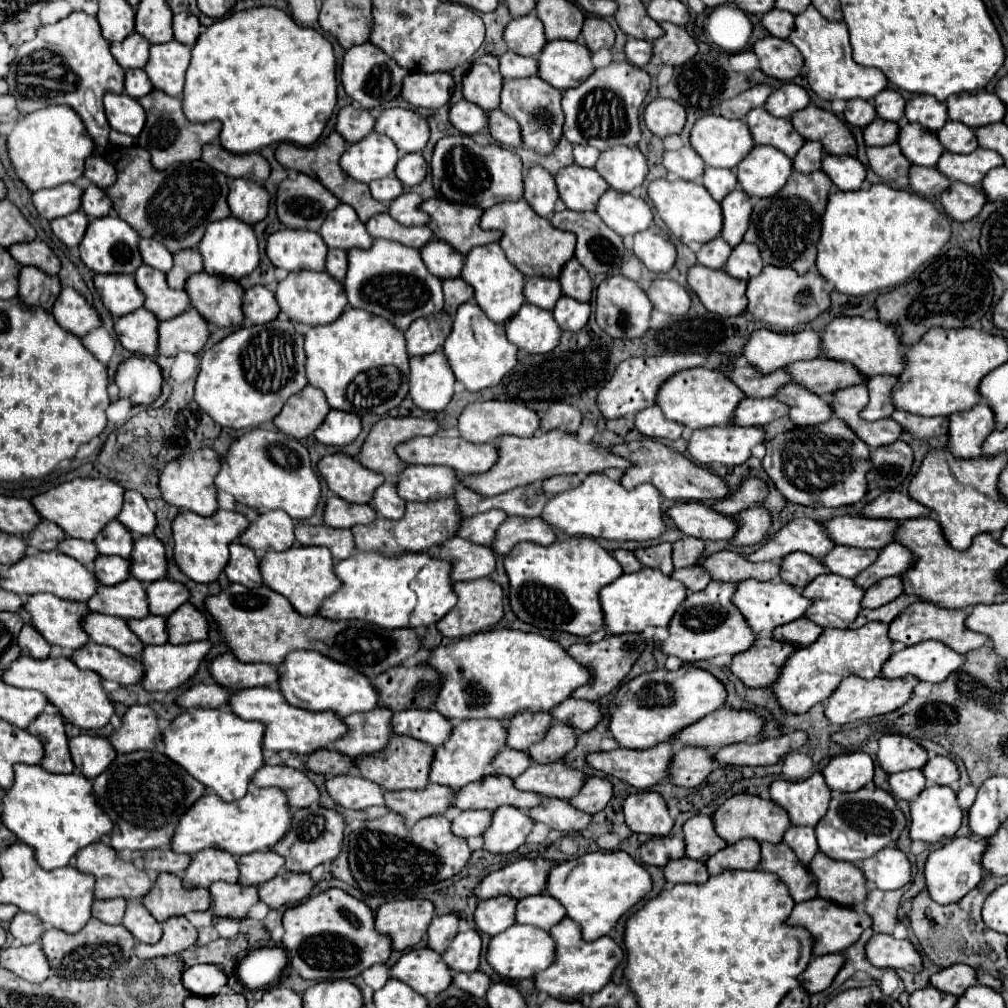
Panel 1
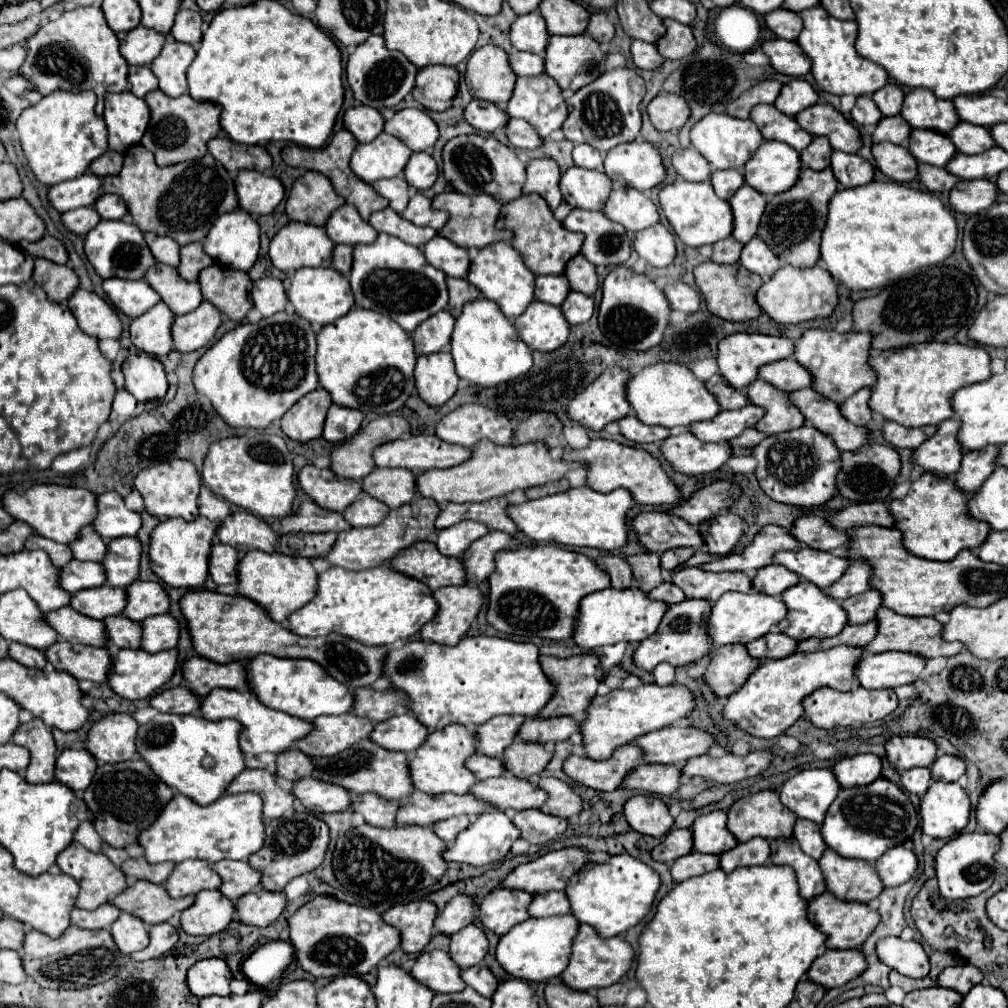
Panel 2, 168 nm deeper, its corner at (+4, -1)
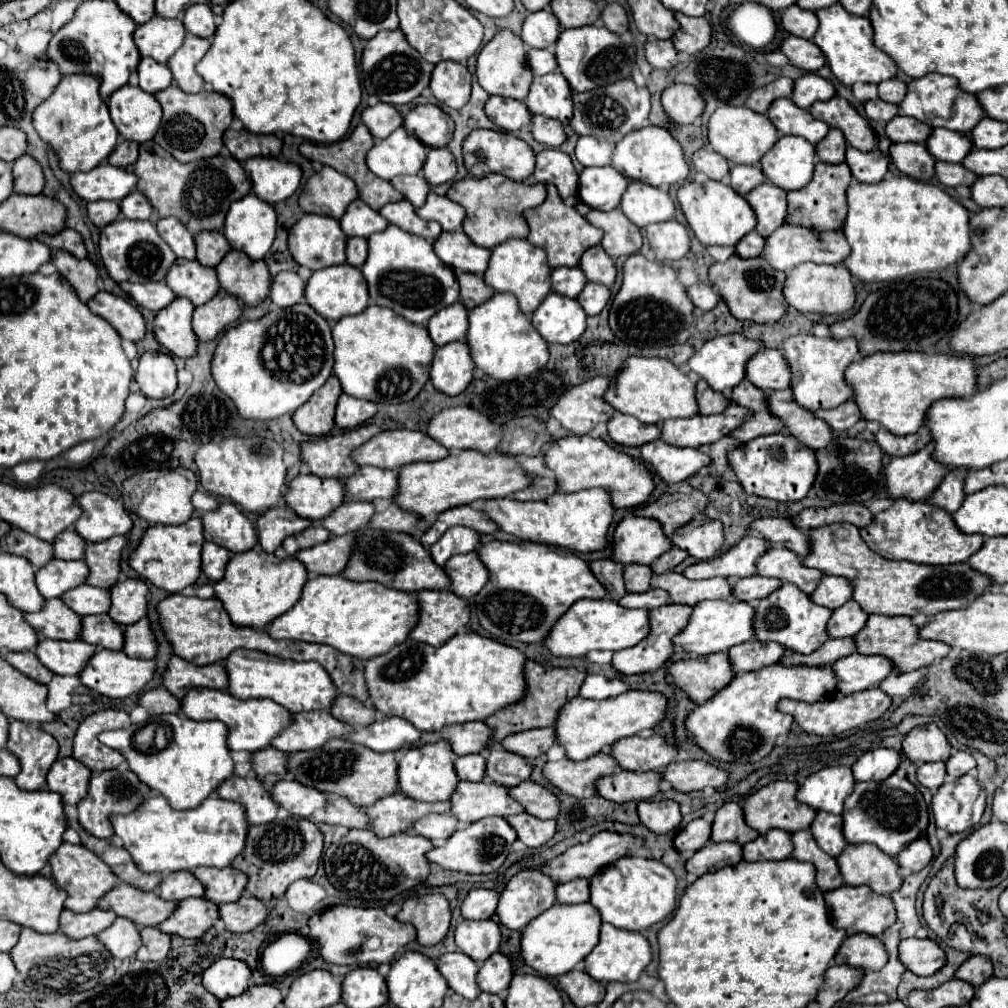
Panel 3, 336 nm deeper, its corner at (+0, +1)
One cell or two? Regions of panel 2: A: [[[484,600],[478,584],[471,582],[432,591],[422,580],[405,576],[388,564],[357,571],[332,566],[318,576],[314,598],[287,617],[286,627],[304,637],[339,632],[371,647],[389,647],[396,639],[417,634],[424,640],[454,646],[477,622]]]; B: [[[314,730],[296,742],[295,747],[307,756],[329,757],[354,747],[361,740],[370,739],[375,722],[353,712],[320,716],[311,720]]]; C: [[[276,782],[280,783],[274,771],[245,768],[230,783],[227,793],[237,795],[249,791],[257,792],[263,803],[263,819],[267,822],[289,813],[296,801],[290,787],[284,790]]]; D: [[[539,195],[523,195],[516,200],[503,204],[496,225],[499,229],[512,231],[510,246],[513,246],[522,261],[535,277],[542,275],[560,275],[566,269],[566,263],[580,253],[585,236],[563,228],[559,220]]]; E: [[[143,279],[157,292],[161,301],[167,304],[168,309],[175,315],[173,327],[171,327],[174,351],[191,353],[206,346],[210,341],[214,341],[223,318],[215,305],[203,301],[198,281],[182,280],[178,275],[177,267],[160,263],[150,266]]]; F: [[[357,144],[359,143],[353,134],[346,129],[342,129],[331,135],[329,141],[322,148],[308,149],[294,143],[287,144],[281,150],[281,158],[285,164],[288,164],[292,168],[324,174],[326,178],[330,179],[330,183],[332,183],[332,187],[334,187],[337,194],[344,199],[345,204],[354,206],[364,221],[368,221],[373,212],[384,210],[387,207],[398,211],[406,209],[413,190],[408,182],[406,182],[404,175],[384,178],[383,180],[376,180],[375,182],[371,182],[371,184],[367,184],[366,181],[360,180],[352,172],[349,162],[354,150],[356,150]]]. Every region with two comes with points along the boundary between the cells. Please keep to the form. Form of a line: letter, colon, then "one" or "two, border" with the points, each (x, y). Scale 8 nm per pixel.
A: two, border (433, 591), (433, 598), (438, 606), (437, 612), (419, 630), (419, 633)
B: one
C: one
D: one
E: two, border (202, 300), (192, 311), (175, 315)
F: two, border (371, 184), (371, 187), (388, 202), (389, 206)

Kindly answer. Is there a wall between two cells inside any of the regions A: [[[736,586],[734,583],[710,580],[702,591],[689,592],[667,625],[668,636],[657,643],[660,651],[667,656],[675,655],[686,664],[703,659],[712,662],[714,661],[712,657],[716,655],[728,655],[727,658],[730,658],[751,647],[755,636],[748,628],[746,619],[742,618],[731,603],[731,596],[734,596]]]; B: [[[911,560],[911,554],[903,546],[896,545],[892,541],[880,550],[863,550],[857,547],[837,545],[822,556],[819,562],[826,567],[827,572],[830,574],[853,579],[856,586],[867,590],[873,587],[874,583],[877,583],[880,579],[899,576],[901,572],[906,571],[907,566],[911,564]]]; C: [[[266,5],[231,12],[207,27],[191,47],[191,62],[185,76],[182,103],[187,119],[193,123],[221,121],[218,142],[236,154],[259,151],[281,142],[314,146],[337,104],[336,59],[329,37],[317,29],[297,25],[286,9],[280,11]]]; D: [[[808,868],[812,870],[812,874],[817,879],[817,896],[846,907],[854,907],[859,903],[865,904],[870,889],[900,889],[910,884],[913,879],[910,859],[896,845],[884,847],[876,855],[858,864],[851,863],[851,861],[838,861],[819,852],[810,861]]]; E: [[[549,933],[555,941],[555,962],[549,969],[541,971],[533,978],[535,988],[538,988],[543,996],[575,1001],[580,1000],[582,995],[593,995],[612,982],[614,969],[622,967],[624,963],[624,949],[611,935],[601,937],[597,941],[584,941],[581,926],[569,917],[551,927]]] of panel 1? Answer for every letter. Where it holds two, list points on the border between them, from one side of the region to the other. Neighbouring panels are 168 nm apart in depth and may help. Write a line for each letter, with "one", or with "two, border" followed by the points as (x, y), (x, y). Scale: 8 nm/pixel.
A: one
B: two, border (879, 550), (873, 561), (853, 579)
C: one
D: two, border (858, 864), (864, 876), (870, 888)
E: one

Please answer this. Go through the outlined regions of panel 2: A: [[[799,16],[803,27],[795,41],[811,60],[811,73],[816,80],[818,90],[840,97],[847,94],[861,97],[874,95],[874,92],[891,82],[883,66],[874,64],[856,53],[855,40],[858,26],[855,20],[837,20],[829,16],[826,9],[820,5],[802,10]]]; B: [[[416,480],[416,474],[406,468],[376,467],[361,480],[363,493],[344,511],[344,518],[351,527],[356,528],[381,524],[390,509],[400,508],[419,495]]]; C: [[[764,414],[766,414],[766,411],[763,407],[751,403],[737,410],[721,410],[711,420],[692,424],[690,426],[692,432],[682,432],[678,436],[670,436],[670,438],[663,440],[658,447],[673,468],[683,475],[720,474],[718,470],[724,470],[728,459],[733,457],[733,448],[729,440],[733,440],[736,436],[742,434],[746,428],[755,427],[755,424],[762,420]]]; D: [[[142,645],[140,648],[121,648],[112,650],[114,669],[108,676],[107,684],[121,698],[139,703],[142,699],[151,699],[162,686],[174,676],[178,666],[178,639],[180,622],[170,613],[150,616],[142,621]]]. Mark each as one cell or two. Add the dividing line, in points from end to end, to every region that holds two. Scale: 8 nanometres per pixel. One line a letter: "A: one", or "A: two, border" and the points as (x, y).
A: one
B: two, border (363, 493), (366, 492), (370, 496), (381, 500), (390, 508)
C: two, border (691, 433), (707, 442), (728, 441)
D: two, border (140, 647), (150, 652), (175, 648)

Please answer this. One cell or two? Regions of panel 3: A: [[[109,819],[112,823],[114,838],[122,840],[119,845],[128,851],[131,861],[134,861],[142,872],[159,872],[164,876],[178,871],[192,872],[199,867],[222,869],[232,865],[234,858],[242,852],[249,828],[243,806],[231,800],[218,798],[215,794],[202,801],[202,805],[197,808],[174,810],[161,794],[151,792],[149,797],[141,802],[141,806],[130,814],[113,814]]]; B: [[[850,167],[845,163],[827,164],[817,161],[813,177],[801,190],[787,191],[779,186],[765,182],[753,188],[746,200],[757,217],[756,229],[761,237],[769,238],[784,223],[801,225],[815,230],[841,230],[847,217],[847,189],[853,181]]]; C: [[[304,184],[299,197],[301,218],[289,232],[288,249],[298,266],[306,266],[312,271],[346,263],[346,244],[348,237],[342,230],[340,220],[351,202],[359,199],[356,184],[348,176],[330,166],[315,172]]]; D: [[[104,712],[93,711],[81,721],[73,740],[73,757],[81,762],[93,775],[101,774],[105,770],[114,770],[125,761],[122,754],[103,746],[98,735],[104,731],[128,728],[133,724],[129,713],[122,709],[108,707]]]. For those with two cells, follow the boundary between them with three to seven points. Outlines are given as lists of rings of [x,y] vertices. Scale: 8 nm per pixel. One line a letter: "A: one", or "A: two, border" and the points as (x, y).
A: one
B: two, border (787, 191), (786, 207), (786, 222)
C: two, border (302, 213), (309, 212), (326, 215), (338, 221)
D: one

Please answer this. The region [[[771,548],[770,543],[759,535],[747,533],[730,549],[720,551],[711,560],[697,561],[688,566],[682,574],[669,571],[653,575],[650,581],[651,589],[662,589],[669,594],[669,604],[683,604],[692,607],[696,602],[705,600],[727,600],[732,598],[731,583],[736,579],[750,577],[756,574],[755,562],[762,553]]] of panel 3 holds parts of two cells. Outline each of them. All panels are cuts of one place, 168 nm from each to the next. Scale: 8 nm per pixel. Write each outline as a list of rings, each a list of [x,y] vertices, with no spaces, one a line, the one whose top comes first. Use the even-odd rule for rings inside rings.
[[[748,532],[730,549],[720,551],[715,558],[697,561],[688,566],[682,572],[682,577],[688,578],[688,580],[722,577],[731,582],[750,577],[756,574],[757,558],[770,548],[771,545],[766,540]]]
[[[669,571],[653,575],[650,581],[651,589],[662,589],[669,594],[669,604],[683,604],[692,607],[696,602],[705,600],[727,600],[732,598],[732,585],[727,578],[715,577],[705,580],[688,580],[678,572]]]

